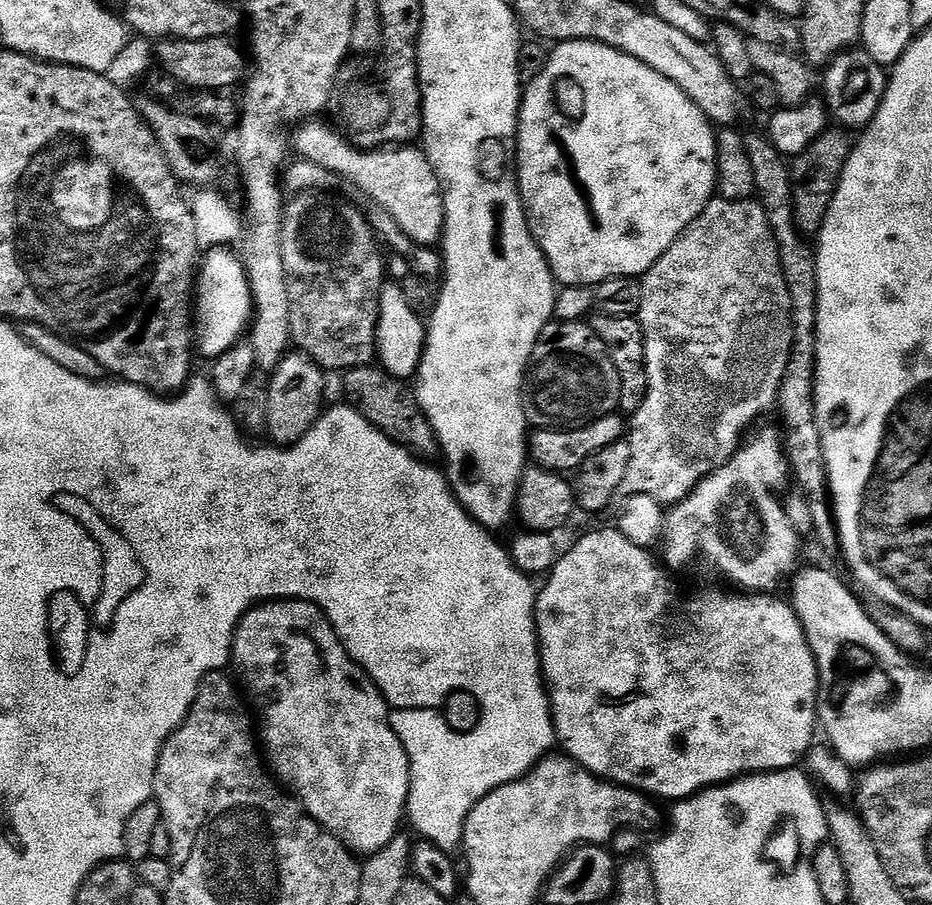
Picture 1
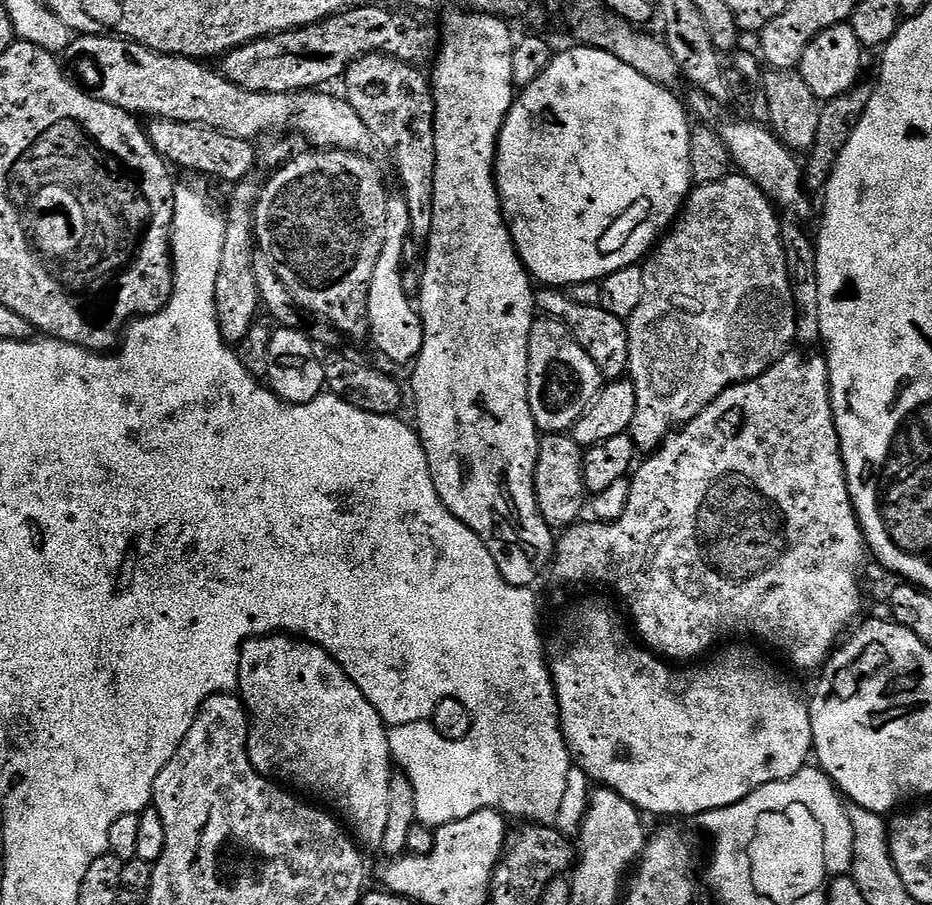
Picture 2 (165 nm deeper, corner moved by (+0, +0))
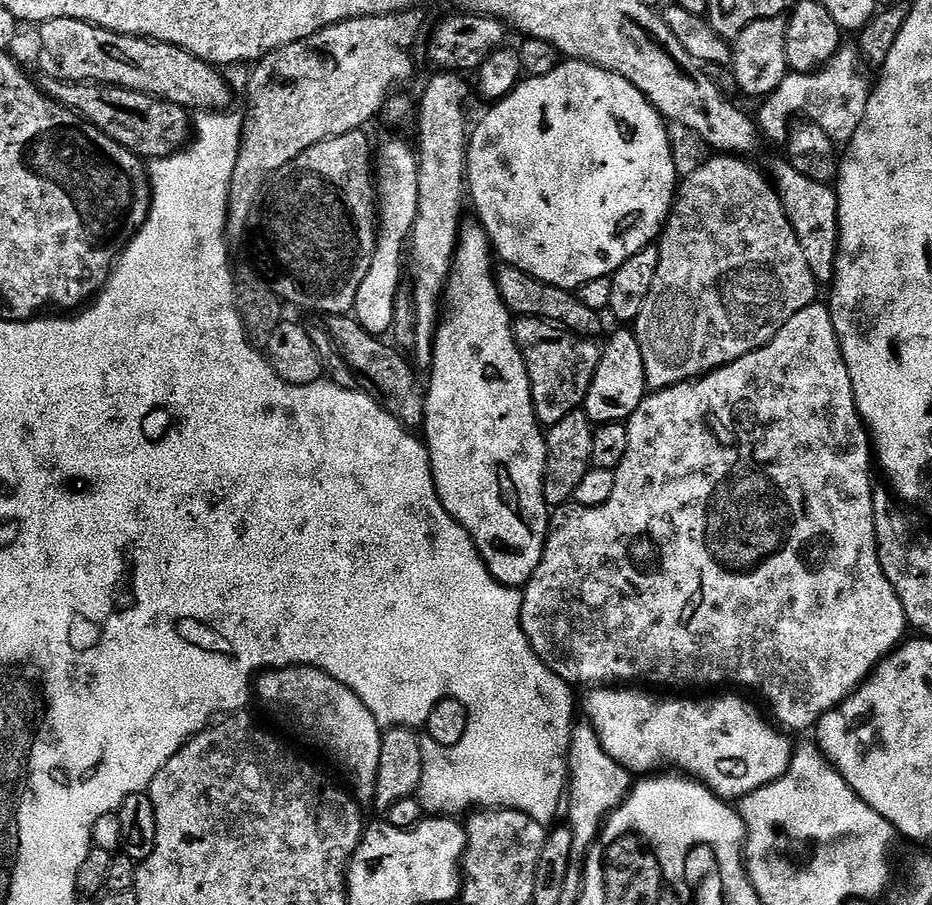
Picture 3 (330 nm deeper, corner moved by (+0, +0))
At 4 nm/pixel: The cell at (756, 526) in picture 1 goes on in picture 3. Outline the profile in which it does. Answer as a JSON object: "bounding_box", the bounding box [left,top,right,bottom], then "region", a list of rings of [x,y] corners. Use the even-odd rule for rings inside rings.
{"bounding_box":[520,302,910,732],"region":[[[817,302],[806,306],[806,310],[798,310],[778,334],[766,346],[738,358],[733,364],[725,368],[718,368],[715,372],[708,373],[697,379],[682,384],[675,384],[669,388],[652,390],[644,397],[644,401],[634,410],[634,414],[626,421],[628,441],[626,442],[626,454],[622,458],[619,468],[615,469],[616,481],[614,482],[614,494],[602,506],[597,508],[581,508],[579,506],[560,506],[551,513],[548,525],[548,537],[544,543],[542,562],[534,570],[534,574],[528,583],[523,585],[522,599],[520,602],[520,625],[529,640],[537,658],[551,670],[558,678],[564,679],[569,686],[576,684],[592,684],[588,686],[628,686],[631,680],[637,680],[637,685],[661,684],[664,688],[712,688],[715,684],[741,684],[744,688],[760,688],[766,703],[772,707],[776,715],[775,723],[781,729],[792,732],[804,732],[815,729],[821,718],[830,710],[834,710],[847,696],[851,696],[865,680],[871,676],[884,659],[890,653],[896,651],[905,639],[904,631],[909,631],[910,625],[902,602],[890,586],[886,574],[880,565],[878,550],[876,549],[876,531],[874,530],[874,483],[872,484],[872,468],[874,472],[874,449],[870,443],[868,429],[860,418],[860,411],[856,409],[856,399],[852,389],[852,379],[846,370],[846,362],[842,358],[840,343],[834,330],[832,315],[823,303]]]}

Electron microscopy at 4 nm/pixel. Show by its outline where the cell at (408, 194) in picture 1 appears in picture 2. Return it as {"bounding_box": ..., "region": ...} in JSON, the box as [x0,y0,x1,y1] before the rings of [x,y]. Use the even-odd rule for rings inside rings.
{"bounding_box":[66,34,374,154],"region":[[[80,34],[73,39],[72,43],[66,49],[66,56],[72,59],[71,71],[78,77],[79,83],[87,88],[89,92],[93,93],[98,99],[110,102],[114,106],[124,108],[126,111],[133,114],[141,114],[145,112],[148,118],[157,118],[168,120],[177,120],[182,123],[204,124],[206,127],[214,127],[220,131],[228,132],[230,135],[237,136],[240,139],[248,141],[255,141],[256,136],[264,136],[267,132],[280,132],[283,128],[288,128],[292,124],[292,128],[296,132],[301,132],[306,139],[309,140],[311,147],[316,150],[327,150],[330,148],[343,148],[345,152],[358,152],[361,154],[371,153],[371,148],[374,148],[373,136],[366,126],[366,122],[362,122],[362,118],[358,118],[358,114],[354,110],[354,106],[348,104],[347,99],[336,96],[331,96],[328,90],[305,90],[303,92],[283,92],[282,94],[270,94],[269,92],[251,92],[242,86],[238,86],[234,82],[230,82],[225,76],[220,75],[219,71],[207,68],[207,63],[201,62],[196,58],[189,58],[186,56],[169,56],[167,52],[156,52],[153,48],[142,46],[136,40],[126,40],[111,34]]]}

